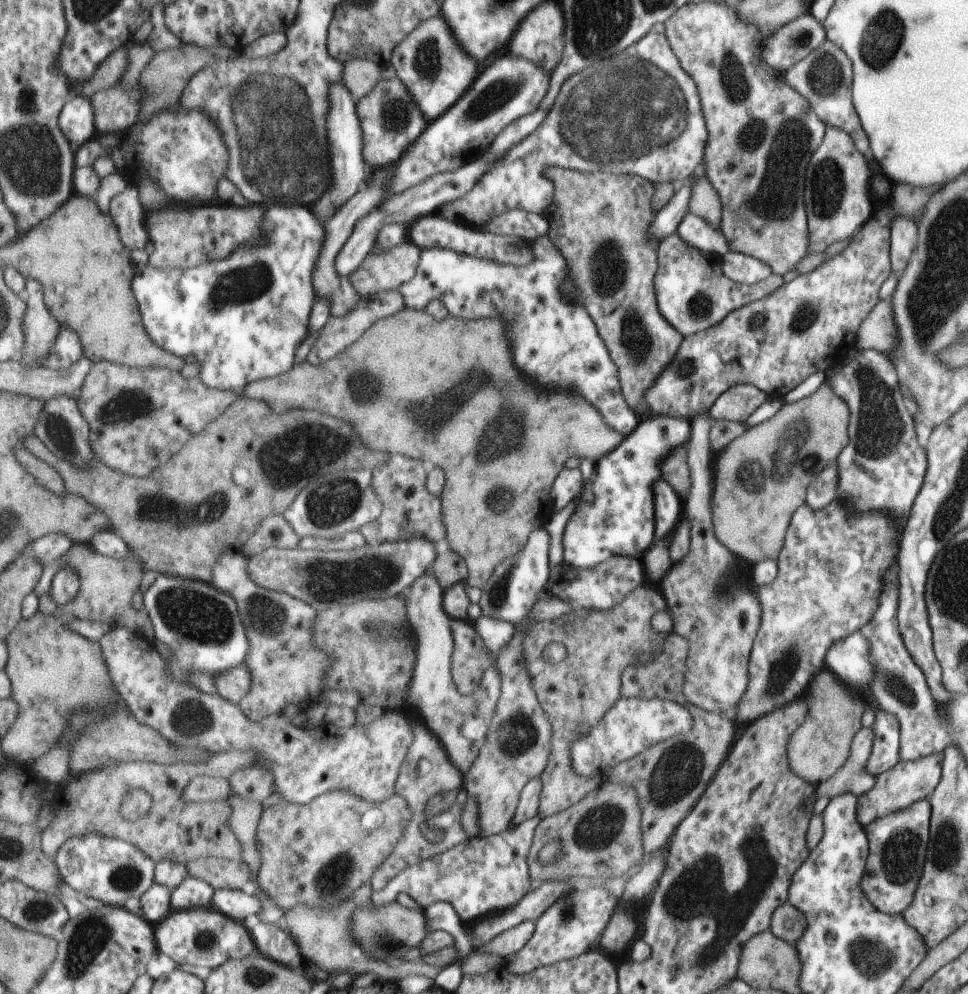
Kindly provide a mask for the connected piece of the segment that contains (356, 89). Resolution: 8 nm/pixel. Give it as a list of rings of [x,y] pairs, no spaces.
[[[356,58],[356,60],[346,62],[345,65],[345,84],[352,91],[354,100],[358,102],[376,88],[376,84],[381,80],[382,67],[366,58]]]

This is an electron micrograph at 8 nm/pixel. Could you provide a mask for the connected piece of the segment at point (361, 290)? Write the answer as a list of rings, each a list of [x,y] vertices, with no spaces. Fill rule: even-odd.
[[[410,239],[390,248],[382,254],[376,243],[368,256],[352,274],[352,282],[358,294],[364,298],[377,292],[388,292],[400,288],[416,272],[420,262],[420,248]]]

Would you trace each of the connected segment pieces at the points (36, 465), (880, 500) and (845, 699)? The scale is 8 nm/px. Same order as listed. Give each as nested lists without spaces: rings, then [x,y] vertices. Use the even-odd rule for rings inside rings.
[[[24,447],[16,448],[16,456],[18,456],[20,462],[26,464],[26,468],[30,468],[30,472],[34,472],[32,476],[37,478],[41,485],[45,485],[46,488],[49,488],[52,492],[56,492],[60,496],[66,494],[68,491],[66,481],[52,464],[40,460],[38,456],[32,454],[28,448]]]
[[[874,349],[859,350],[848,366],[850,366],[850,378],[834,380],[834,388],[838,388],[836,396],[845,400],[850,409],[849,444],[838,455],[838,460],[834,460],[840,477],[837,497],[854,514],[868,510],[884,512],[888,518],[898,520],[900,532],[904,534],[906,522],[910,520],[910,512],[913,511],[917,495],[921,492],[920,486],[926,472],[926,454],[920,448],[920,440],[916,440],[914,420],[912,414],[908,412],[908,406],[900,392],[894,364],[890,362],[887,353]]]
[[[823,667],[800,697],[808,702],[808,714],[801,726],[790,736],[788,755],[790,768],[810,784],[822,785],[833,778],[850,758],[854,734],[860,730],[864,698],[838,680]]]

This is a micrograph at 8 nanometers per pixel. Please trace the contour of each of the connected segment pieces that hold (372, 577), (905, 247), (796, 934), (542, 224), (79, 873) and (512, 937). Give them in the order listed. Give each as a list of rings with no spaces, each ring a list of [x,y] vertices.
[[[426,536],[386,544],[368,543],[353,551],[315,551],[301,546],[294,549],[272,547],[251,557],[250,576],[264,588],[288,592],[300,600],[306,600],[319,612],[326,612],[334,607],[405,593],[432,566],[438,554],[436,544],[426,540]]]
[[[896,218],[892,228],[892,272],[900,279],[918,244],[917,227],[910,218]]]
[[[786,900],[782,906],[778,906],[774,910],[772,918],[770,918],[770,930],[774,936],[797,948],[798,940],[802,938],[802,934],[806,930],[806,922],[802,912]]]
[[[508,210],[500,216],[494,216],[484,224],[486,232],[516,236],[519,239],[535,241],[549,234],[550,225],[544,215],[525,210]]]
[[[92,832],[85,836],[73,836],[70,842],[64,848],[61,848],[56,860],[64,880],[72,888],[86,896],[90,896],[90,898],[103,900],[116,907],[124,907],[126,902],[132,900],[132,898],[141,899],[154,886],[157,879],[158,863],[146,856],[146,852],[142,852],[142,848],[138,848],[138,846],[124,840],[98,836],[97,832]]]
[[[526,921],[498,934],[482,948],[473,948],[473,950],[480,953],[495,954],[506,960],[511,955],[516,955],[524,947],[524,944],[529,942],[535,931],[535,922]]]

